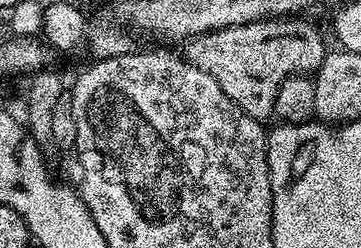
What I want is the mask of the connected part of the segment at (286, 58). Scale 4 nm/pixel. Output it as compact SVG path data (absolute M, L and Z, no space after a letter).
M301 17L265 18L249 24L232 25L215 32L207 32L209 41L201 41L201 45L209 45L209 49L201 49L201 65L198 69L207 71L229 99L245 113L260 121L273 115L273 101L276 99L279 84L290 76L314 74L327 52L320 33Z

